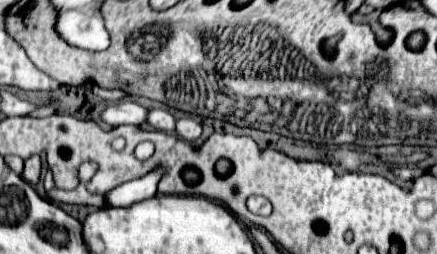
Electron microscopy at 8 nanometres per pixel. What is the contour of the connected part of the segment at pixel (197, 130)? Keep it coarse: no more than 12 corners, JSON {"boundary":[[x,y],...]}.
{"boundary":[[193,119],[177,121],[177,135],[181,139],[197,141],[203,133]]}

